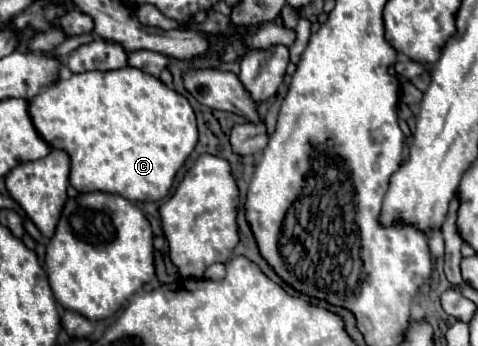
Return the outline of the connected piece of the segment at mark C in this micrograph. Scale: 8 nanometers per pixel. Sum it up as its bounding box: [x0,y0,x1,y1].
[29,68,197,202]

